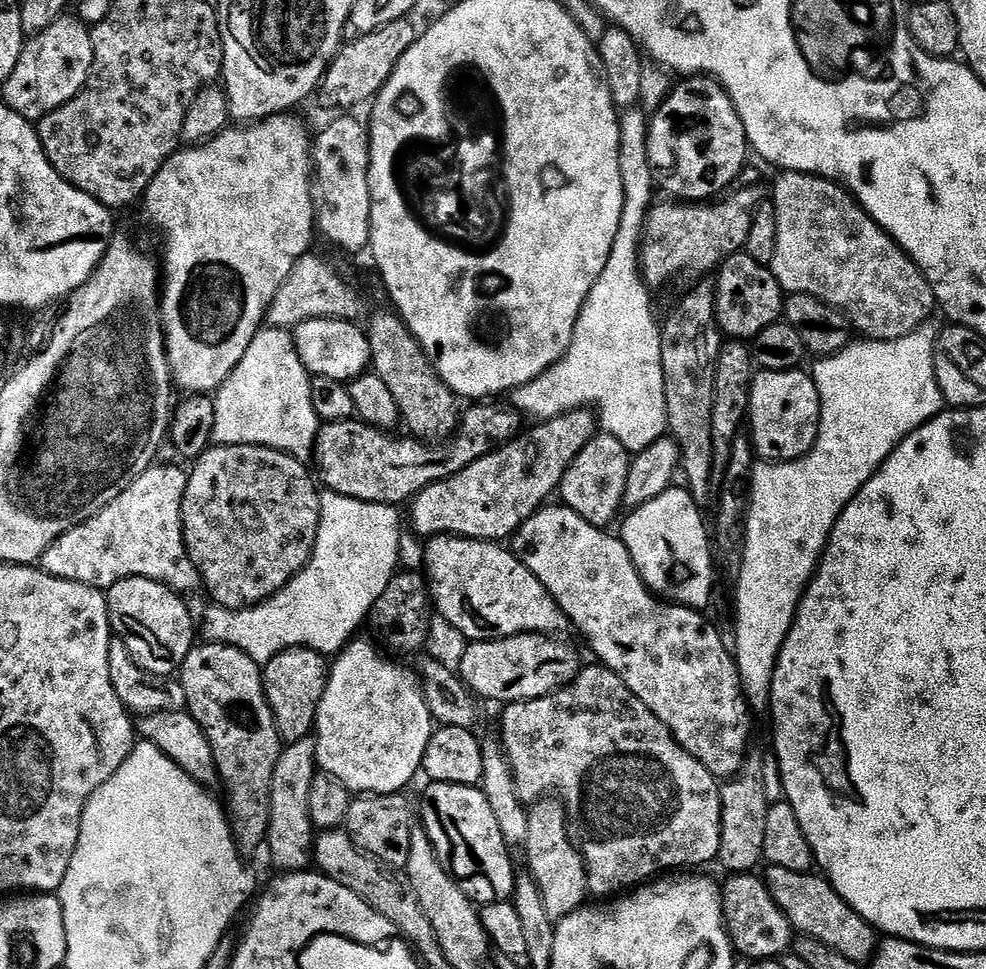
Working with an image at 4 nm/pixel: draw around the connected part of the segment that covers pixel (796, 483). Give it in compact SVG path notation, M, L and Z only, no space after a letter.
M925 322L910 334L906 334L897 340L869 340L861 339L861 344L857 342L849 343L847 348L837 352L835 356L826 356L815 361L816 365L810 368L810 375L816 384L818 398L820 399L820 429L816 435L816 441L812 449L801 456L798 460L786 460L783 462L760 462L753 467L750 473L752 480L752 501L748 504L748 516L746 512L746 523L742 528L742 544L744 540L744 561L740 564L740 581L736 584L736 648L734 644L734 659L736 670L740 674L740 687L742 695L748 701L748 707L753 713L767 717L770 712L770 701L772 699L772 679L776 663L780 657L780 651L784 645L784 640L788 632L792 629L792 622L796 619L796 609L807 589L809 580L812 579L817 564L820 563L820 553L828 544L828 535L832 533L832 527L842 514L842 510L858 494L858 490L880 469L884 459L896 449L897 446L911 432L918 430L928 420L939 416L945 411L946 405L944 395L936 381L934 374L934 346L938 335L937 325L932 322Z

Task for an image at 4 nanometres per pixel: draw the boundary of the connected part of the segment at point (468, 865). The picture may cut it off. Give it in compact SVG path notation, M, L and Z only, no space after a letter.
M432 782L427 786L429 788L425 790L420 804L418 800L418 820L444 869L477 906L511 901L518 872L512 869L512 860L508 857L510 847L504 841L483 791L470 785Z

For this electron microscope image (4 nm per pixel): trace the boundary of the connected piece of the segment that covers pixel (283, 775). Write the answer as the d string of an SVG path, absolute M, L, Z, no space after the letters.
M311 735L303 736L298 742L287 745L278 758L278 766L274 766L274 782L270 790L270 822L266 849L272 855L274 863L280 867L281 873L303 872L314 860L314 825L310 818L310 786L317 774L316 742Z

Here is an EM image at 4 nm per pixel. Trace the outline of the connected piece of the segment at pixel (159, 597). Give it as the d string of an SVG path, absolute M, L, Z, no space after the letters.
M137 576L114 582L106 595L112 631L126 646L128 657L152 676L175 677L198 636L197 629L192 629L192 612L184 601L187 599L165 584Z

